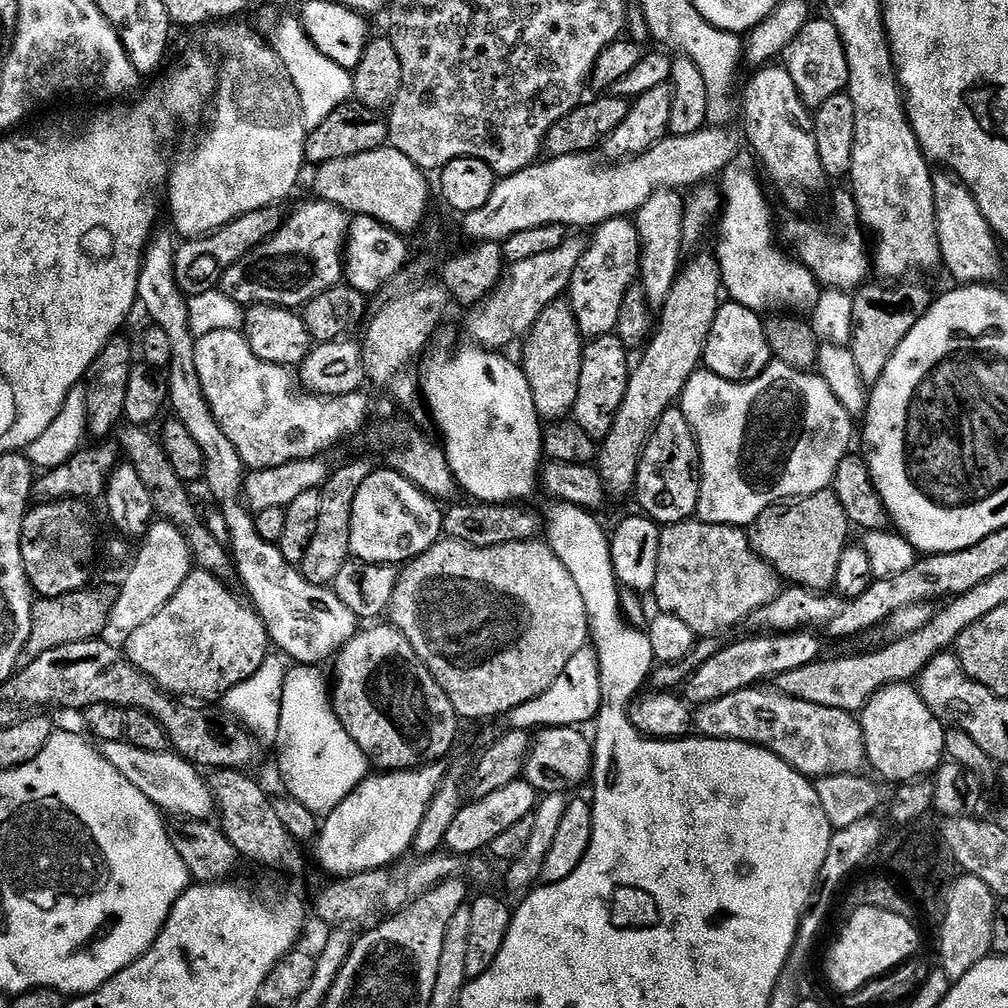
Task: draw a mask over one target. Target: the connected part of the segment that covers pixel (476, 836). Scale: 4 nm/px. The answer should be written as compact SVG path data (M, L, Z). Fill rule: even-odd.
M523 778L510 782L508 786L503 786L486 797L469 799L460 807L458 814L454 814L454 822L450 822L450 830L446 830L443 847L449 853L460 856L483 853L487 844L492 844L499 836L506 835L515 824L520 824L523 820L525 823L535 812L537 803L538 793Z

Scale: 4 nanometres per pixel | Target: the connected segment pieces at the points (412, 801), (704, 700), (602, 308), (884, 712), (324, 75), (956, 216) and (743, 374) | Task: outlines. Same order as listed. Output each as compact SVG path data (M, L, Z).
M433 763L405 771L385 771L383 774L369 775L333 812L328 813L323 821L325 824L324 829L320 832L320 841L316 844L316 856L320 859L321 866L329 872L329 877L352 877L357 872L387 869L396 864L395 860L407 848L409 851L413 847L418 826L422 824L422 818L426 814L430 802L446 779L444 764Z
M800 630L795 633L776 635L756 634L754 638L740 640L726 648L717 649L704 664L693 671L682 690L683 699L692 706L708 704L726 694L736 693L740 689L751 688L764 680L775 679L788 671L804 667L817 661L820 642L815 633Z
M631 219L607 220L591 233L588 250L574 270L566 296L576 315L577 326L585 337L595 338L616 332L619 312L625 308L632 283L640 275L640 242Z
M911 683L886 685L874 693L867 700L859 721L864 731L867 763L888 780L916 782L928 775L931 777L945 759L945 725L928 709Z
M294 13L283 14L277 19L272 31L271 44L276 56L286 69L288 77L299 91L299 100L303 106L303 120L307 131L312 131L337 108L345 105L353 97L353 75L330 58L318 51L302 26L301 19Z
M936 182L932 186L932 194L936 197L936 229L943 271L948 271L960 286L999 281L996 280L1000 276L1000 252L996 249L998 237L967 186L951 183Z
M733 302L721 303L710 326L710 334L706 338L703 367L732 384L745 384L748 380L758 378L758 374L765 372L773 360L770 342L766 342L766 330L761 313L752 312Z

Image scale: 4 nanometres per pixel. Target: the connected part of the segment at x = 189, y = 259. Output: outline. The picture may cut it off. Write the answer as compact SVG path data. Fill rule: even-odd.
M267 206L237 217L230 224L209 232L206 236L185 239L175 249L175 276L180 291L193 298L199 292L214 287L215 284L217 287L225 269L234 266L243 256L250 255L260 244L271 239L284 224L285 219L286 212L282 209Z

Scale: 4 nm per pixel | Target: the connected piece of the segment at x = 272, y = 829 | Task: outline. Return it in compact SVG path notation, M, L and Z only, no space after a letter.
M211 769L206 776L207 784L214 796L217 807L219 827L225 837L239 852L243 859L250 859L262 866L286 874L300 874L306 868L304 856L291 832L286 828L281 816L270 802L263 788L247 773L239 769Z

